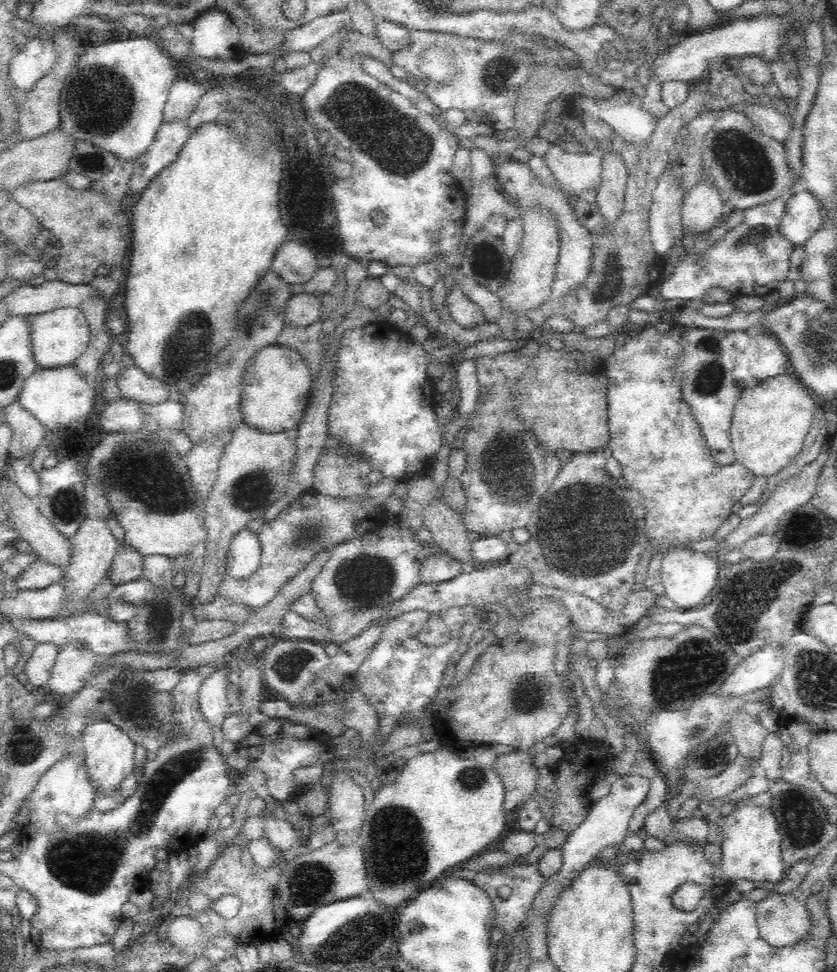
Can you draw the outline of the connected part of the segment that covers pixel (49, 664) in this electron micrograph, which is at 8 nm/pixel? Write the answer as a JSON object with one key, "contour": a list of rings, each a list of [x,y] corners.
{"contour":[[[50,642],[36,644],[36,648],[34,648],[34,652],[28,658],[26,668],[24,668],[24,672],[28,674],[28,680],[30,680],[32,688],[46,690],[46,684],[50,682],[50,676],[52,676],[54,662],[58,658],[58,648],[60,646],[54,646]]]}

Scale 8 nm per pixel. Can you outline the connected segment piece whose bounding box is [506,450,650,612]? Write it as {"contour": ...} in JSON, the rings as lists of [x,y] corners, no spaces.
{"contour":[[[604,450],[574,454],[574,458],[562,466],[562,472],[552,482],[550,492],[546,492],[546,496],[534,508],[532,518],[526,526],[530,540],[506,560],[514,568],[526,568],[532,574],[532,584],[544,586],[546,590],[556,594],[580,594],[596,600],[608,610],[620,612],[622,606],[630,600],[632,586],[636,584],[634,572],[638,570],[640,556],[644,550],[648,550],[650,542],[644,530],[644,504],[640,492],[620,488],[618,480],[606,472],[606,460],[608,458],[604,456]]]}

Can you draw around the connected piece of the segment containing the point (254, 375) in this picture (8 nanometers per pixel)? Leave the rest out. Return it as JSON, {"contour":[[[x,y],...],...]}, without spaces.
{"contour":[[[278,344],[262,348],[256,356],[250,358],[246,372],[242,374],[240,404],[244,424],[268,434],[286,434],[288,430],[298,430],[312,402],[310,386],[314,380],[316,378],[310,374],[308,364],[294,348]]]}

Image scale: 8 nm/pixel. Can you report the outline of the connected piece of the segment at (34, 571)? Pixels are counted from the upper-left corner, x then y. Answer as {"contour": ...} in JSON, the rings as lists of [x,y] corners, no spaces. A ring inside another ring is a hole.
{"contour":[[[38,560],[30,564],[18,578],[16,578],[16,588],[20,590],[42,590],[52,584],[62,582],[62,568],[54,564],[46,564],[46,560]]]}

